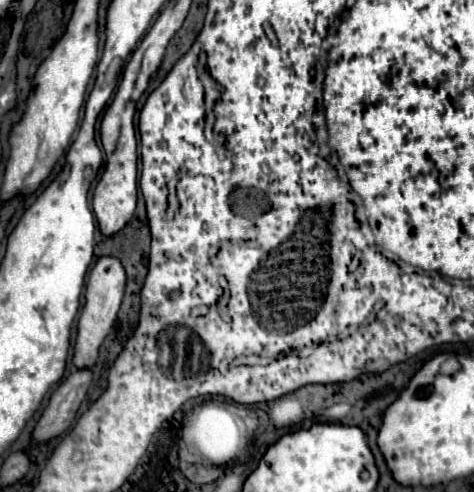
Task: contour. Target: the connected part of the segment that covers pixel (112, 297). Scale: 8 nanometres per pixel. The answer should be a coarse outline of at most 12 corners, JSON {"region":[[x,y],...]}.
{"region":[[114,257],[90,271],[72,365],[90,369],[114,329],[126,273]]}

